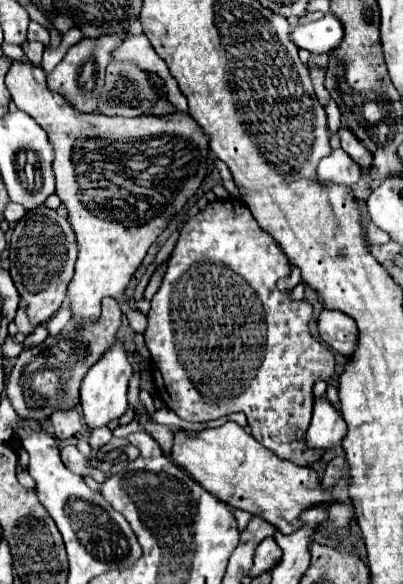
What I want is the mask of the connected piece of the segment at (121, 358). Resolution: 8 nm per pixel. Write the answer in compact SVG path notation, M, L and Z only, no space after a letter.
M117 340L111 350L107 350L101 360L89 368L81 382L81 408L83 408L83 422L89 428L107 426L111 420L119 420L127 410L127 382L133 374L131 364L127 362L127 350Z

